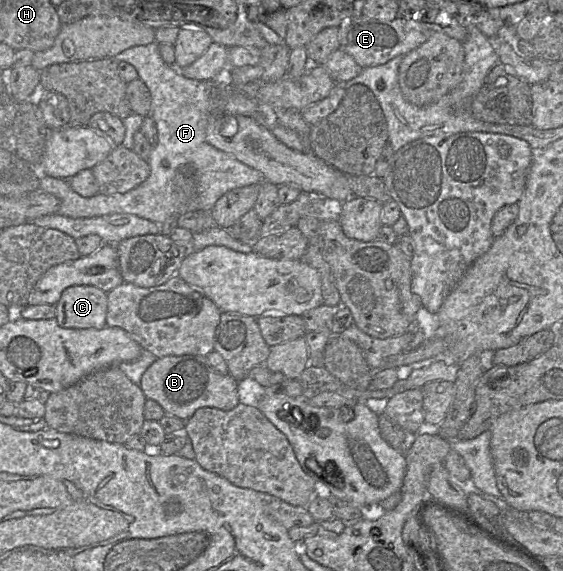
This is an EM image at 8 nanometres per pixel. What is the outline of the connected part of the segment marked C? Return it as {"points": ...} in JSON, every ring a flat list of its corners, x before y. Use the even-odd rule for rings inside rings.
{"points":[[90,285,65,289,55,305,55,319,62,328,102,329,106,326,107,293]]}

